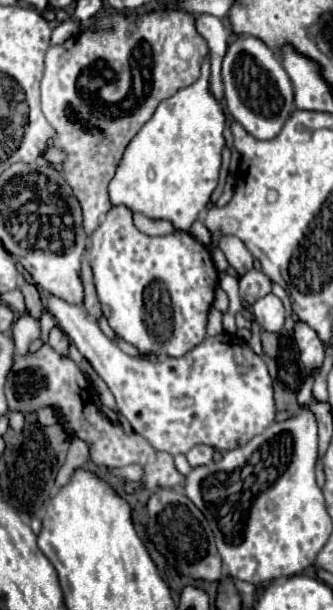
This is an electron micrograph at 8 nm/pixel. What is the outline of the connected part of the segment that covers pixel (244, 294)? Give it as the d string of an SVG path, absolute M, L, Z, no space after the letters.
M251 269L247 271L247 275L239 279L239 297L247 305L253 305L257 299L265 297L267 293L271 293L271 281L261 271Z

